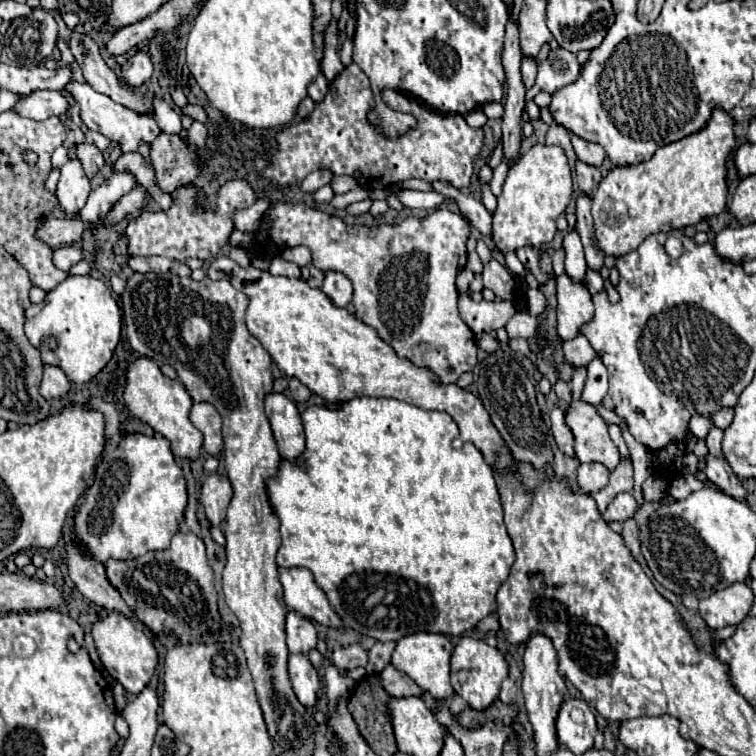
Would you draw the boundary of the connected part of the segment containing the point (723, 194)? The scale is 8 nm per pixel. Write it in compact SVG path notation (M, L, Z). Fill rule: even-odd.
M713 109L711 119L707 125L675 143L663 145L655 151L655 155L649 161L643 161L639 165L623 165L609 171L609 175L599 183L599 187L593 191L593 221L595 221L595 237L599 241L599 247L605 255L621 257L623 253L629 253L631 249L637 249L639 243L649 237L651 233L659 231L671 231L671 229L683 229L687 225L699 223L703 217L719 215L725 209L727 201L727 157L735 149L735 121L723 111ZM625 203L627 213L625 217L619 217L619 205Z

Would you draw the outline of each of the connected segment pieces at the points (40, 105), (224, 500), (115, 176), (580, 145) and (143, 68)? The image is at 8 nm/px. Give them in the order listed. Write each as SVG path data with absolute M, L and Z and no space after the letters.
M39 91L39 93L23 95L19 103L13 107L13 111L23 117L31 117L35 121L43 121L51 115L67 113L69 107L71 103L61 91Z
M211 473L203 481L201 503L205 507L205 515L207 515L211 525L219 525L225 519L225 511L227 511L227 505L231 501L231 495L233 495L231 483L221 473Z
M111 171L111 175L91 191L87 205L81 209L79 217L91 223L97 223L105 213L111 211L111 207L133 187L137 185L137 179L129 171Z
M577 135L571 137L573 139L573 147L575 147L575 153L577 157L587 163L587 165L593 165L593 167L601 167L603 161L605 161L605 151L599 143L591 143L591 141L585 141Z
M137 51L125 65L123 65L123 79L131 87L143 85L153 73L153 63L151 57L145 51Z

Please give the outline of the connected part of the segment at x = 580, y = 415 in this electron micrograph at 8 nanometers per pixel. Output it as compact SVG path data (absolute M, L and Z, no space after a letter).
M577 369L571 379L573 405L567 411L567 425L575 435L575 455L579 461L599 461L613 471L619 465L619 451L607 433L607 423L597 415L595 407L579 399L583 383L585 369Z

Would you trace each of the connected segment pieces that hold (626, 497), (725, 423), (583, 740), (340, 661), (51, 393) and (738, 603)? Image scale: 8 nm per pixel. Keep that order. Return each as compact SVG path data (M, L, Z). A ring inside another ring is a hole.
M619 493L607 507L607 511L603 513L605 521L625 521L629 517L633 517L633 513L637 511L637 503L633 499L631 493Z
M721 409L719 413L715 413L715 417L711 417L713 419L713 423L715 423L715 427L717 429L721 429L721 431L725 431L729 425L731 425L731 421L733 421L733 409Z
M569 699L561 705L557 713L557 739L561 745L571 749L573 753L585 753L593 745L593 737L597 733L595 715L583 699ZM575 711L583 713L581 723L573 717Z
M347 645L333 651L333 663L337 669L357 669L367 665L367 651L359 645Z
M45 365L45 373L43 373L43 381L41 381L41 395L45 399L51 401L55 397L65 397L69 387L71 387L71 381L63 373L63 369L59 369L55 365Z
M733 583L723 591L699 603L699 613L711 629L723 629L727 625L741 623L753 605L753 593L747 583Z

